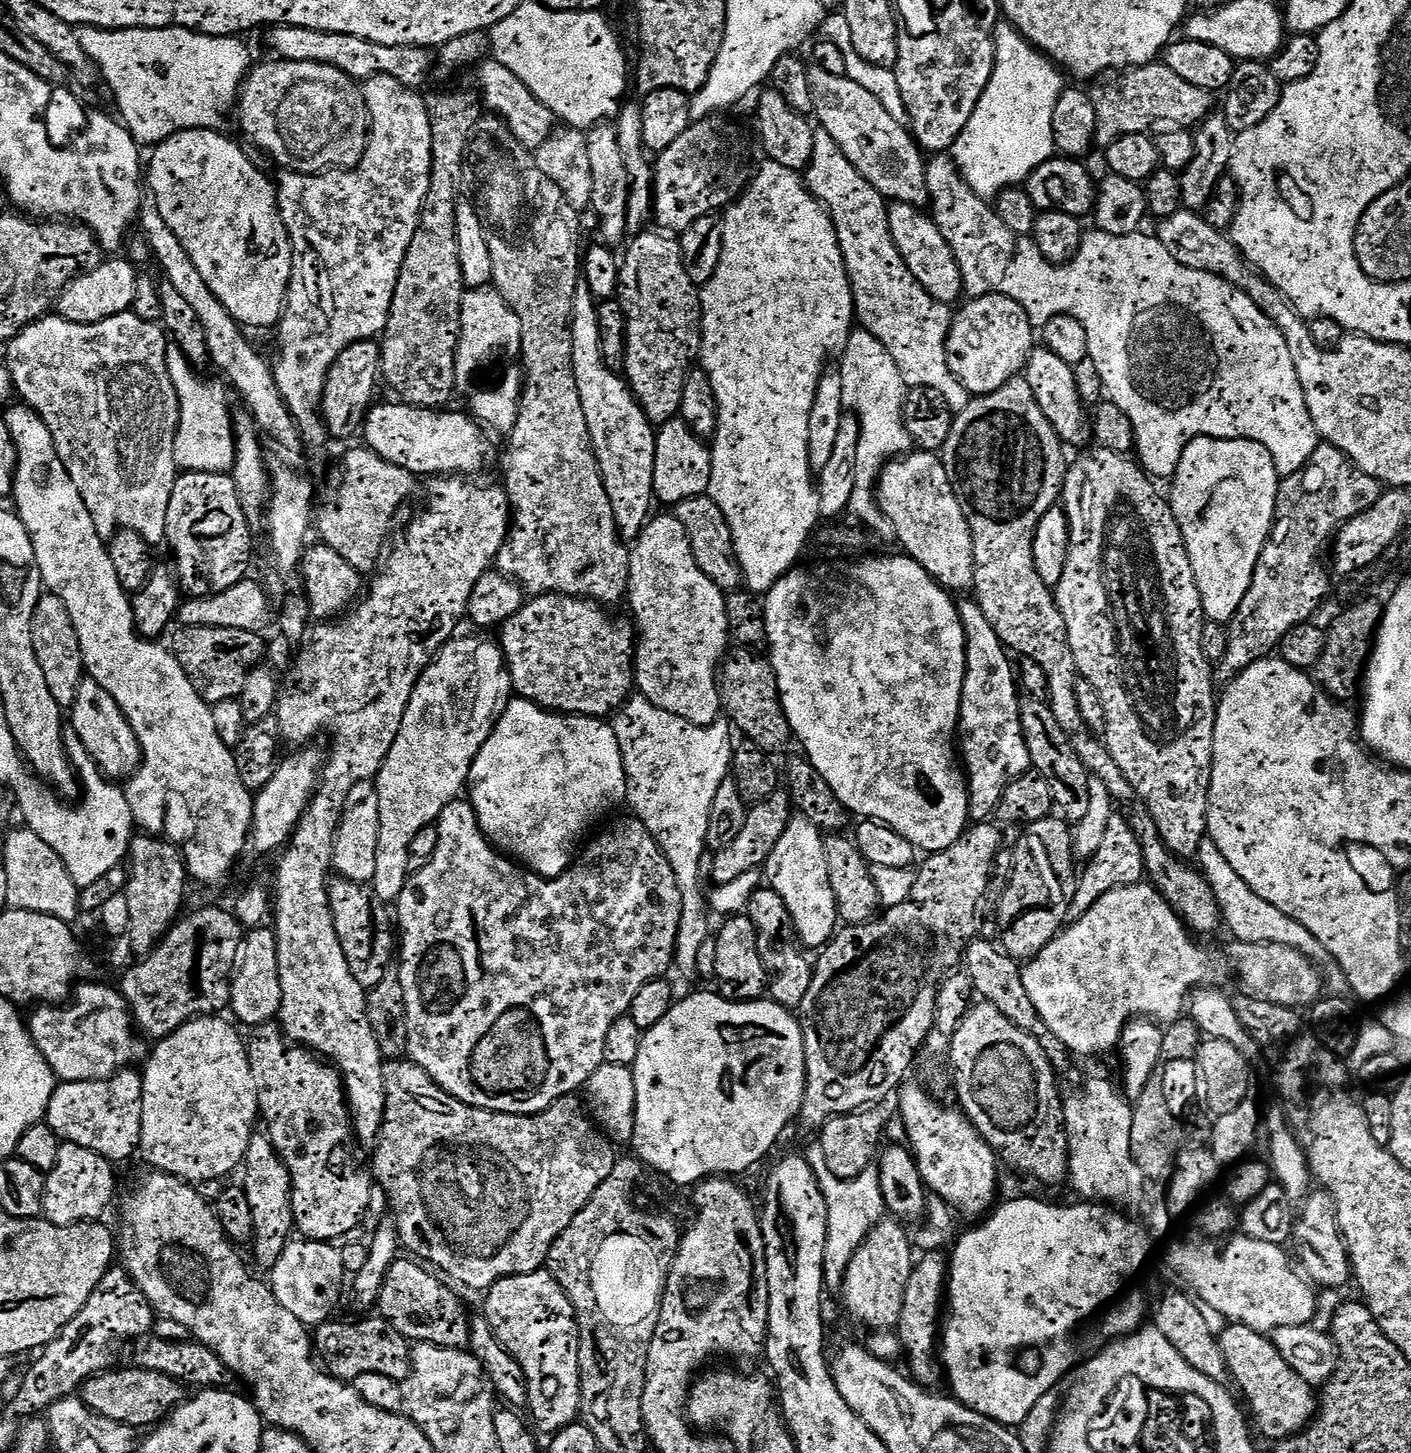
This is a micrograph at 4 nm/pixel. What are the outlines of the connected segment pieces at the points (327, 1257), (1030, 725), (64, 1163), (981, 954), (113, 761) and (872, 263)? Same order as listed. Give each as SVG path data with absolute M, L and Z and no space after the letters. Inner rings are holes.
M296 1238L290 1241L278 1262L271 1269L270 1287L278 1302L305 1324L316 1328L327 1323L340 1300L346 1279L343 1253L327 1241Z
M1024 698L1020 701L1021 730L1031 756L1031 767L1050 778L1052 802L1059 815L1078 822L1090 802L1088 782L1090 773L1082 758L1072 746L1069 729L1058 726L1051 707L1044 700Z
M61 1143L56 1165L47 1173L44 1181L43 1219L58 1226L99 1221L109 1211L110 1205L100 1204L100 1192L96 1192L96 1180L100 1180L100 1172L92 1172L92 1168L100 1168L100 1164L107 1161L107 1157L99 1156L94 1150Z
M973 939L962 957L963 971L968 973L973 980L975 995L983 1003L992 1004L996 1009L1001 1010L1002 1014L1006 1015L1006 1018L1014 1021L1024 1032L1035 1036L1040 1041L1040 1045L1043 1046L1045 1052L1047 1052L1053 1067L1057 1069L1064 1067L1068 1059L1070 1059L1069 1053L1064 1044L1056 1039L1052 1032L1049 1032L1045 1023L1041 1021L1040 1016L1037 1014L1025 988L1021 965L1006 952L1002 951L993 941L992 945L990 941L980 939Z
M91 678L82 680L77 696L70 707L70 732L80 739L81 746L92 755L93 762L97 764L93 765L105 777L120 782L120 779L123 781L131 777L132 773L139 768L142 753L138 738L130 722L122 714L118 702L110 698L108 691L97 680Z
M857 174L856 196L852 196L852 192L844 192L844 196L832 196L832 204L828 208L836 208L836 217L832 222L836 225L836 237L848 271L848 280L852 283L852 297L859 327L874 334L874 338L878 338L878 342L886 346L890 358L894 358L898 370L904 375L905 384L912 388L931 390L942 397L943 403L953 413L962 411L968 405L970 393L960 385L958 378L950 370L946 350L953 309L941 300L934 299L907 268L898 246L892 240L886 199L882 193L874 190L874 186L870 186L870 182L866 182L866 178L862 178L862 174Z

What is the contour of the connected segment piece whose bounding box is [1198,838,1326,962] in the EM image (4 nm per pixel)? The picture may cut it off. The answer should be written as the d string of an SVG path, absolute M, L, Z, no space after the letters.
M1205 838L1200 843L1199 860L1199 871L1203 872L1204 879L1212 887L1212 893L1220 907L1223 923L1226 928L1228 924L1229 930L1237 936L1235 938L1237 941L1246 944L1278 942L1286 946L1294 946L1299 952L1312 957L1313 961L1320 962L1320 959L1325 959L1326 953L1318 942L1318 938L1314 938L1314 934L1310 934L1310 930L1306 930L1306 926L1302 926L1302 922L1282 914L1282 910L1278 910L1278 906L1266 902L1266 898L1258 898L1258 894L1254 894L1254 890L1250 890L1250 886L1246 886L1246 882L1242 882L1242 878L1238 878L1234 866L1230 866L1230 862L1226 862L1226 858L1222 858L1218 846L1214 846L1212 840Z

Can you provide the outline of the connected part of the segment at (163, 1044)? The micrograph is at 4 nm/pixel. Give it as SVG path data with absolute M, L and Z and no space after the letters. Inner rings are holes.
M223 1015L200 1016L188 1024L182 1025L177 1032L171 1032L151 1049L146 1063L142 1068L144 1081L144 1097L142 1098L142 1128L139 1151L153 1165L153 1169L159 1170L169 1176L179 1176L185 1182L197 1182L196 1180L220 1180L228 1176L232 1171L239 1169L244 1163L244 1155L250 1146L250 1138L254 1134L252 1128L258 1124L260 1116L260 1103L258 1102L258 1090L254 1086L254 1074L250 1074L250 1062L245 1037L236 1033L235 1023L227 1024Z

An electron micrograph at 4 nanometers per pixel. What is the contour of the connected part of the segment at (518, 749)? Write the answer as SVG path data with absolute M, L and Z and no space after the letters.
M519 698L509 700L506 710L500 713L500 719L492 727L490 738L481 746L480 753L474 758L467 783L470 785L470 792L472 788L470 803L476 812L476 821L480 823L480 831L484 833L484 837L488 839L489 844L499 849L503 855L515 860L517 864L527 868L529 872L535 872L537 876L544 877L545 880L553 880L555 876L560 876L565 870L572 867L578 853L581 851L582 841L585 837L597 827L595 824L619 800L623 801L628 794L628 776L624 773L624 759L618 746L616 729L611 723L595 716L561 714L542 708L538 704L532 704L529 700Z

